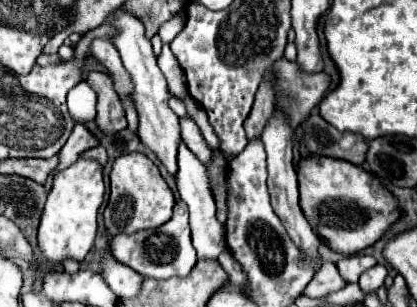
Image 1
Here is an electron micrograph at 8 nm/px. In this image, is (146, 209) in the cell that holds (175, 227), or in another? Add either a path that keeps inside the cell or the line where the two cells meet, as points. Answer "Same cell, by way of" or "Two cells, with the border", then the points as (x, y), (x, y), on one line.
Two cells, with the border (110, 237), (117, 235), (117, 233), (131, 234), (145, 229), (156, 229), (164, 225), (172, 217), (172, 210), (176, 203)

